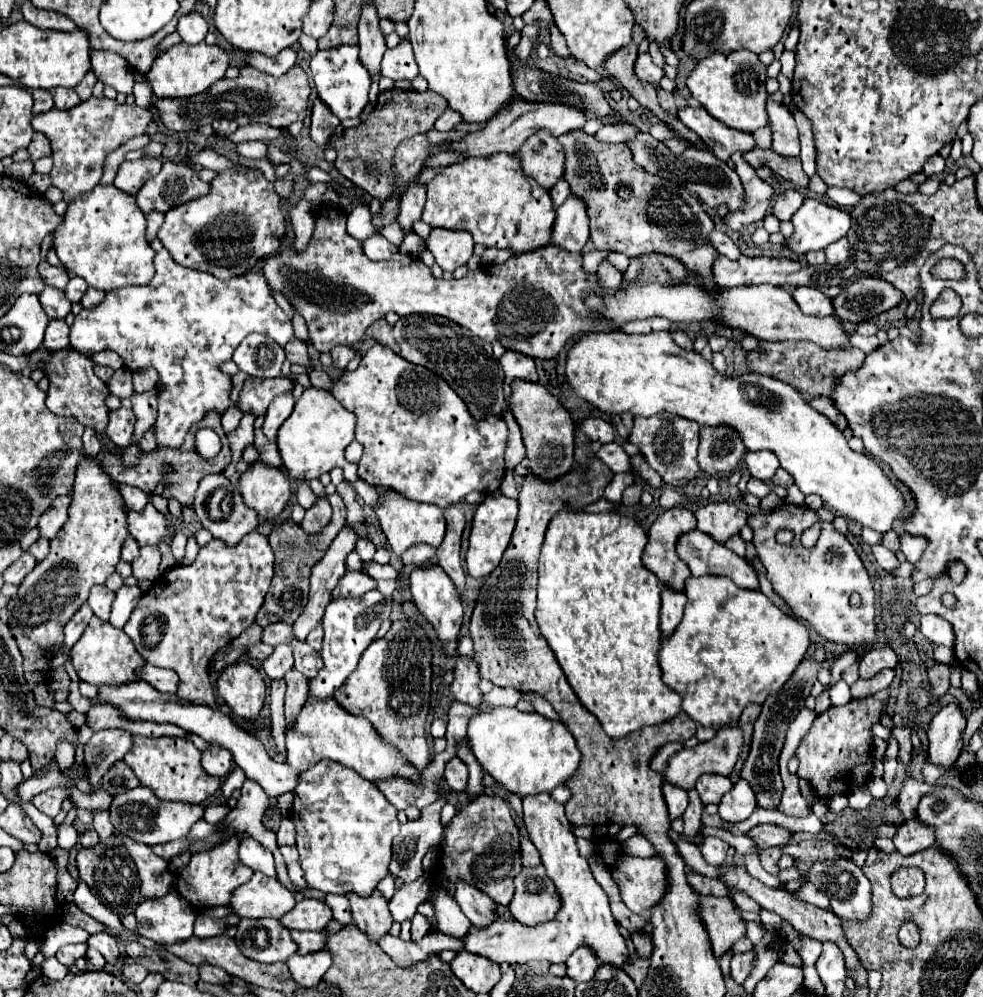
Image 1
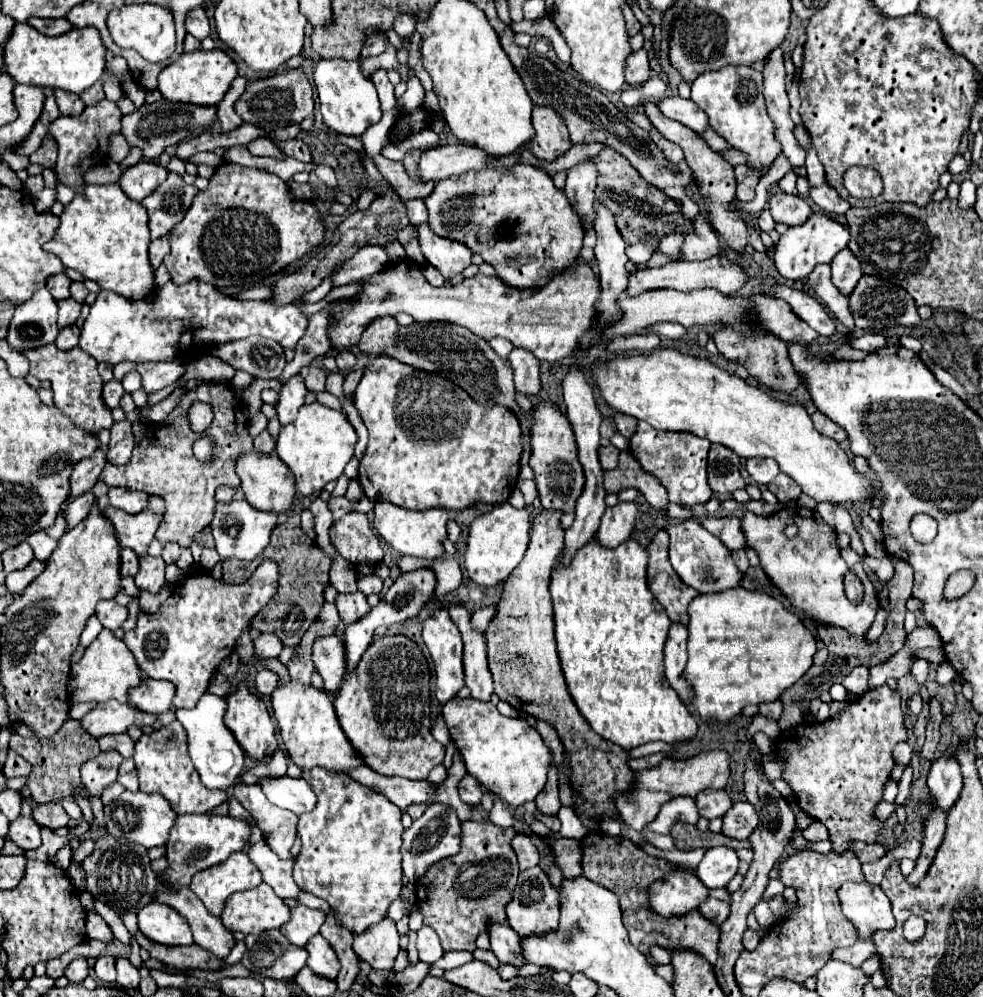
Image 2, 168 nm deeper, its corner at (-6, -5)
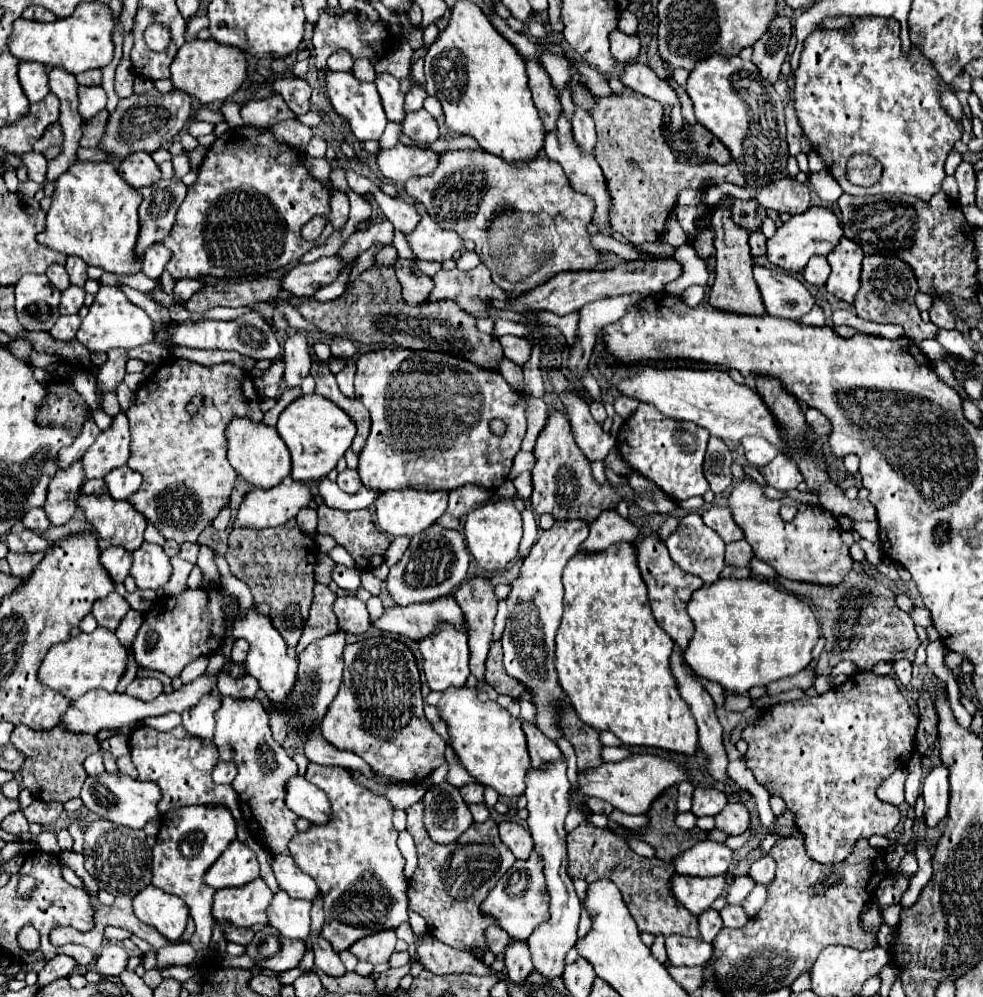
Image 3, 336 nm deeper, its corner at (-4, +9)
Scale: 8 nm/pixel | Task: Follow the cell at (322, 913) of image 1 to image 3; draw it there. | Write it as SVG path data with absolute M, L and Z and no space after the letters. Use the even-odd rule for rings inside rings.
M284 890L274 894L272 906L268 908L268 922L286 938L306 940L310 934L310 900L290 898Z

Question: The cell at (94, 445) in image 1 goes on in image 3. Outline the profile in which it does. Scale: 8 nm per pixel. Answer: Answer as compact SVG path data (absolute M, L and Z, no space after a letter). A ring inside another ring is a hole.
M76 460L66 470L58 470L56 478L50 482L44 512L54 526L66 524L72 518L76 498L84 480L86 474L82 470L82 460Z

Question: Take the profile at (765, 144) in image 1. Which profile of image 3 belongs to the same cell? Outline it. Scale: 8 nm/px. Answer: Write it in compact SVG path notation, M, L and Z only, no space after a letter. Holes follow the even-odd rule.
M634 90L598 98L592 118L598 132L596 160L612 194L612 228L632 244L654 242L662 236L664 220L674 208L680 188L700 188L700 184L708 180L712 184L730 182L740 188L748 186L734 160L724 166L716 163L694 166L688 162L676 162L664 140L664 108L660 102L636 94ZM630 160L634 160L634 166Z

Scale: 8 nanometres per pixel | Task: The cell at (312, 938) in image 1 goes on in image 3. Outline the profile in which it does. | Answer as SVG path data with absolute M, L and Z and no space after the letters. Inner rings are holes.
M310 934L310 944L312 944L312 950L314 950L314 956L316 956L316 966L328 974L328 976L342 976L346 972L338 952L332 948L332 944L322 938L322 934Z

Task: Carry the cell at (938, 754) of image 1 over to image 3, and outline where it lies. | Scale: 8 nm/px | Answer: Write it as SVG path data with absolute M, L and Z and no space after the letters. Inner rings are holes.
M944 764L934 766L930 774L924 778L922 784L922 796L926 802L924 818L926 826L934 828L942 818L946 818L948 812L948 768Z

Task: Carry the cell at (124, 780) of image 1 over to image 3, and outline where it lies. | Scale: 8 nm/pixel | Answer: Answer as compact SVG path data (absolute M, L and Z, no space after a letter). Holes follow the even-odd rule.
M126 754L126 756L120 756L120 758L118 758L118 768L120 768L120 772L122 772L122 774L128 774L128 776L132 776L132 778L136 778L136 776L138 776L136 766L134 766L134 764L132 764L132 760L130 760L130 754Z

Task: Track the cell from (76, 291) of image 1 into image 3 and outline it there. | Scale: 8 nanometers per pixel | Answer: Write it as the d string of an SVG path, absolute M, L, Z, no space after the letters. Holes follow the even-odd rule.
M68 256L68 260L66 260L66 270L68 270L70 282L72 282L74 286L84 286L84 282L88 280L86 268L88 268L88 264L86 264L84 260L80 260L80 258L76 258L76 256Z

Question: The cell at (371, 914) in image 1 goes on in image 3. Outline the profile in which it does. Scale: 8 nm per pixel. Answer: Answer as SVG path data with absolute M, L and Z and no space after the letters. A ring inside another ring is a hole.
M380 930L370 936L360 938L356 944L350 946L350 952L358 960L366 960L370 964L380 964L392 956L394 946L396 946L394 930Z

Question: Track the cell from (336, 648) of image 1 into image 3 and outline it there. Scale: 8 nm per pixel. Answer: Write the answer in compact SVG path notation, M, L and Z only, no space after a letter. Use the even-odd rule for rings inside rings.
M430 526L424 534L416 534L410 540L404 556L390 568L386 580L386 592L396 606L430 602L440 596L450 594L464 578L468 570L468 550L464 546L464 538L458 530L446 530L440 526Z

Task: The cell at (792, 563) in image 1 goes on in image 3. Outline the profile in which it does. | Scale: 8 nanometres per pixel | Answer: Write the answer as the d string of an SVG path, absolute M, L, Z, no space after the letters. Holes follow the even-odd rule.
M750 478L736 482L730 492L728 506L732 510L734 522L742 528L746 542L752 546L754 556L770 564L780 576L820 586L838 586L852 570L854 560L848 552L848 546L840 538L840 524L830 510L822 506L808 506L788 496L782 500L770 500ZM786 502L798 508L798 514L792 522L784 522L778 514L780 506Z

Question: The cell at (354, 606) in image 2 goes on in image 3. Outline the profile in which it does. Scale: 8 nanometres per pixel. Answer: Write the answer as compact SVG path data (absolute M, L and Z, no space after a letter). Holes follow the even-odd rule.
M340 596L334 602L334 614L338 616L338 626L344 632L360 634L368 630L368 610L366 604L356 596Z

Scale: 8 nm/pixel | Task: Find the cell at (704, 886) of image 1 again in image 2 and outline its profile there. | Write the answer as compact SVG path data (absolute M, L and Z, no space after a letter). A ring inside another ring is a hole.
M706 898L702 902L702 906L700 906L700 912L702 912L702 916L706 916L706 920L714 922L714 926L722 926L724 920L726 920L726 916L728 916L728 912L730 912L730 908L722 900Z

